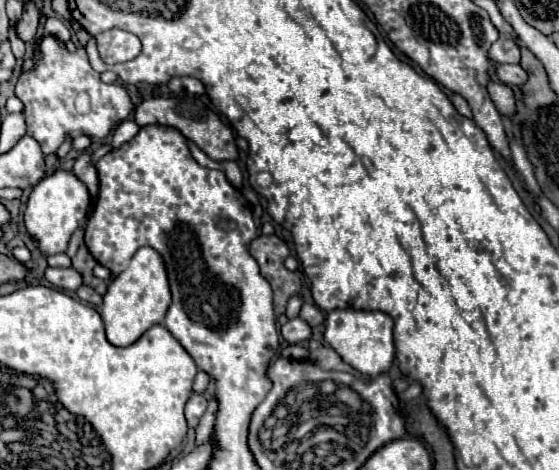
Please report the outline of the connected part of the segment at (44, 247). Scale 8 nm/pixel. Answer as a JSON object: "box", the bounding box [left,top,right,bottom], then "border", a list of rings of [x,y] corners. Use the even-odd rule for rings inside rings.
{"box":[23,170,91,256],"border":[[[59,170],[51,174],[49,178],[43,178],[33,188],[33,192],[29,194],[27,206],[25,206],[23,224],[25,224],[29,238],[33,240],[33,244],[43,256],[51,256],[51,254],[59,254],[67,250],[69,238],[77,230],[79,222],[85,218],[85,210],[89,202],[91,200],[89,200],[89,192],[85,184],[73,172]]]}

